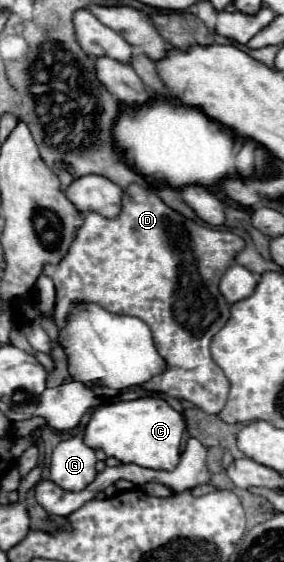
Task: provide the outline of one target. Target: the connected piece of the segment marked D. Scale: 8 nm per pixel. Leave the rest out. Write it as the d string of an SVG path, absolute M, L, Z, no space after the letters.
M137 183L125 189L123 209L119 217L105 219L93 211L85 211L81 215L83 223L77 229L77 239L73 239L67 255L59 263L47 263L43 267L43 275L51 277L57 289L55 323L59 327L63 325L69 303L73 301L93 301L111 313L143 319L153 331L159 355L167 361L167 371L153 377L147 385L143 385L143 389L191 401L205 413L217 415L223 409L229 393L229 381L209 353L211 337L227 323L229 313L229 305L219 293L217 283L219 277L227 271L227 267L233 263L235 255L243 249L243 239L233 231L199 225L197 221L179 215L177 211L167 207L155 193L147 191Z

